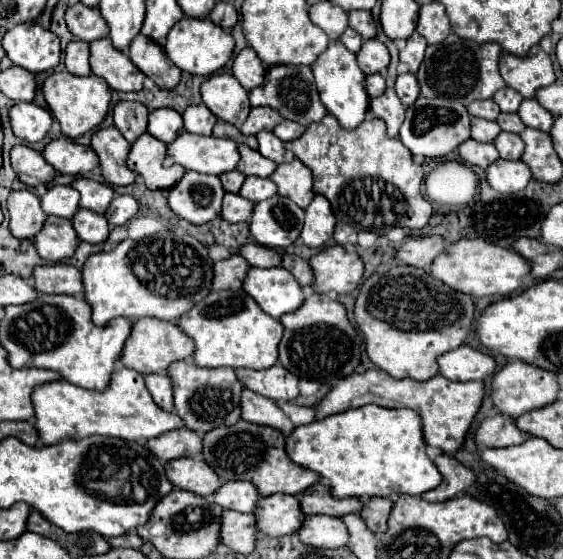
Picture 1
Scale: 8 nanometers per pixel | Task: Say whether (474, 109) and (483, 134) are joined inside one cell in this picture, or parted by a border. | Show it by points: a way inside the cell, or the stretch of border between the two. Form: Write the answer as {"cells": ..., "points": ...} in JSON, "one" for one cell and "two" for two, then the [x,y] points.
{"cells":"two","points":[[472,117],[479,117],[485,118],[485,120],[497,121]]}

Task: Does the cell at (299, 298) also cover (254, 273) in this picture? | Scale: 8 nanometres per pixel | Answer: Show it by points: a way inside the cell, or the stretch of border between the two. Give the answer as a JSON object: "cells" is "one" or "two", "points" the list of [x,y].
{"cells":"one","points":[[292,300],[274,292]]}

